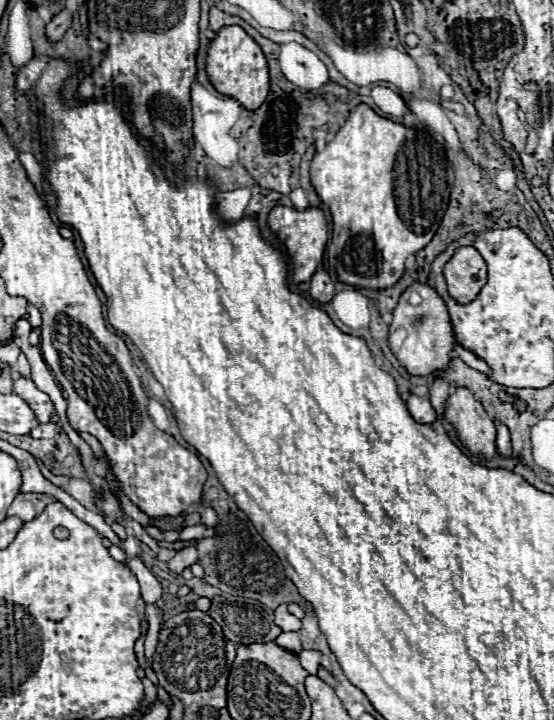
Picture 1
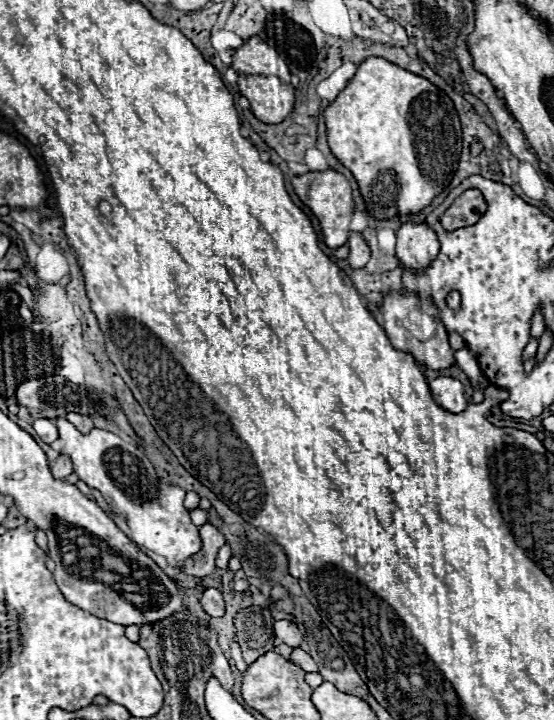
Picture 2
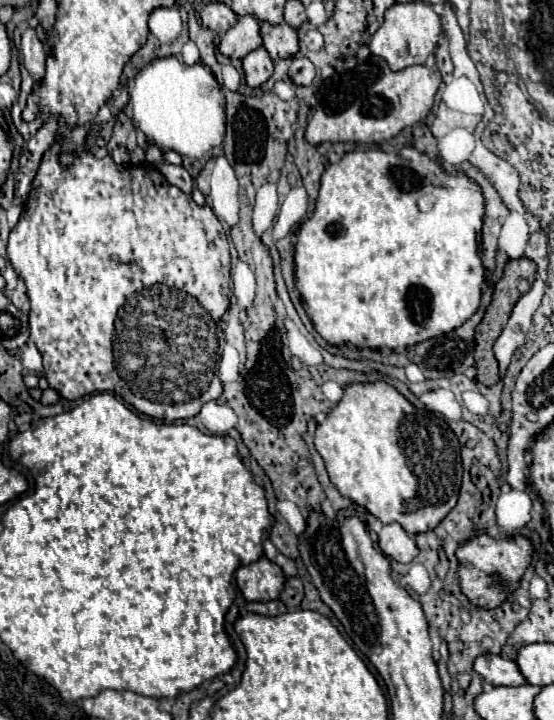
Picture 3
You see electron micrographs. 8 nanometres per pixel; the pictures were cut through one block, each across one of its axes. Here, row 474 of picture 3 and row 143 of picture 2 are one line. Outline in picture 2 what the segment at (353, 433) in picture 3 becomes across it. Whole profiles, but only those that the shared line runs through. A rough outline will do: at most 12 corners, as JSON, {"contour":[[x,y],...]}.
{"contour":[[366,58],[324,116],[374,218],[458,168],[452,100]]}

